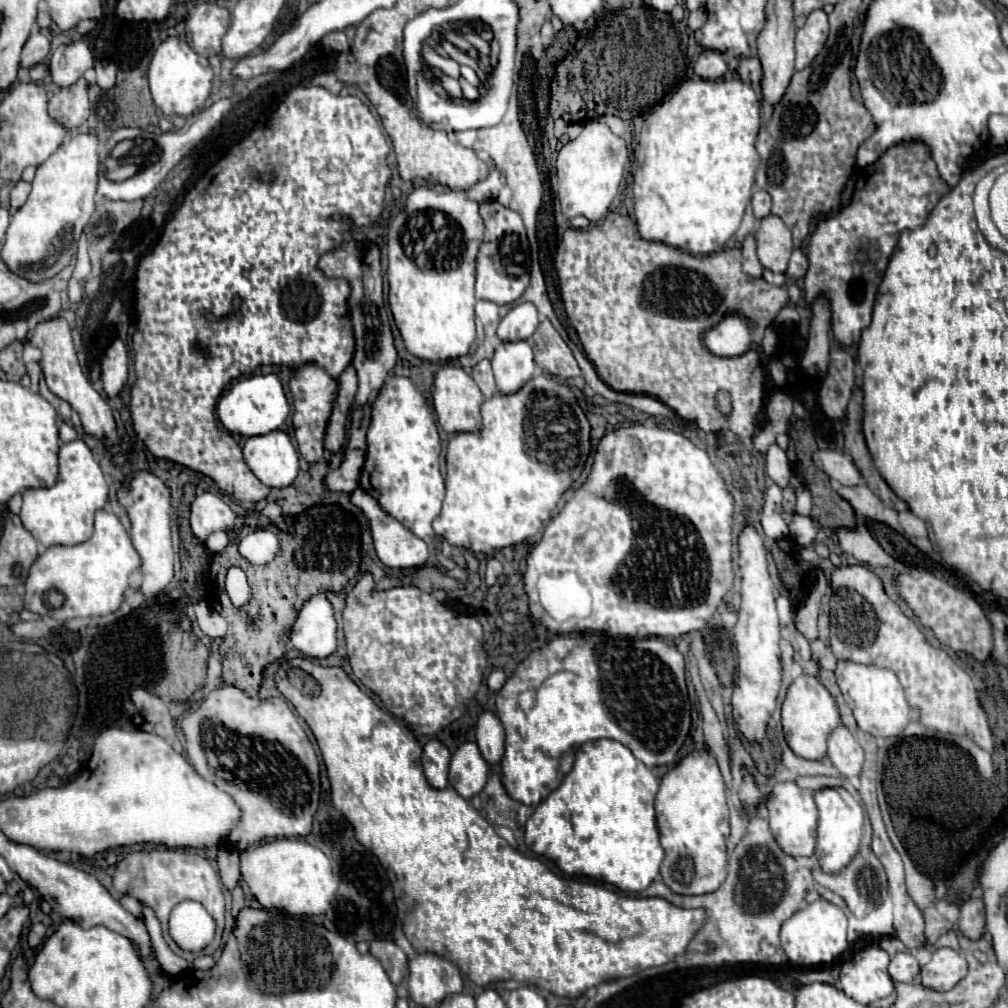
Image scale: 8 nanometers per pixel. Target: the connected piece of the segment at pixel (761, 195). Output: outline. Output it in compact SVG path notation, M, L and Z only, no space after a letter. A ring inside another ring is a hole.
M758 189L758 191L754 193L754 197L752 197L752 209L754 209L754 215L756 215L758 219L764 219L764 217L770 215L770 207L772 207L770 195L768 195L766 191Z

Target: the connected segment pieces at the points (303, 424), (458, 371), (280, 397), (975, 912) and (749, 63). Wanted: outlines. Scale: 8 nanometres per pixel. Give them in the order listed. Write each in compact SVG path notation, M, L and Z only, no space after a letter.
M304 363L302 367L292 371L288 385L292 391L292 401L294 401L292 423L294 423L294 433L298 441L298 451L308 463L316 463L324 455L324 435L326 435L332 407L338 395L338 379L332 377L326 369L318 367L316 363Z
M444 365L434 375L434 387L432 387L432 405L438 417L440 427L446 433L460 433L460 431L480 431L482 429L482 417L480 417L480 405L484 397L478 389L476 381L462 369L454 365Z
M254 375L234 383L218 401L216 413L218 413L218 421L226 431L252 437L252 435L266 435L270 431L276 431L288 417L290 407L282 383L276 375Z
M970 899L962 905L958 931L966 939L972 939L972 941L982 937L982 933L984 933L984 905L982 905L982 899Z
M740 59L738 65L738 75L744 83L758 83L762 71L760 71L760 61L758 59Z

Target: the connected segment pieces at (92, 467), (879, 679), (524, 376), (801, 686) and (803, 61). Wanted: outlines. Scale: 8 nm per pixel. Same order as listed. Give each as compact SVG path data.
M76 439L64 443L58 451L58 479L52 487L30 487L24 493L20 509L22 525L44 547L52 545L78 545L94 533L94 513L104 507L108 499L108 483L84 441Z
M838 661L836 681L844 695L844 701L850 705L858 727L874 737L894 737L904 731L910 721L910 705L906 703L902 685L894 671L874 665L860 665L854 661Z
M528 341L500 343L492 357L492 369L500 393L518 391L528 379L536 375L532 347Z
M800 675L798 679L794 679L782 703L782 729L790 749L804 759L820 761L826 757L826 739L830 737L830 731L834 731L834 727L838 725L838 705L836 699L828 693L828 689L812 675Z
M822 9L812 11L804 27L796 31L796 69L798 71L808 67L814 61L814 57L824 47L826 39L828 39L828 15Z

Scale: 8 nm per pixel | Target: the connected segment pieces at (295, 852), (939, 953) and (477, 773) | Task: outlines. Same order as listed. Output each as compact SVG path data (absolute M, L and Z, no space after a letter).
M282 838L242 851L240 873L264 909L284 909L290 915L322 915L332 906L331 901L336 899L340 889L340 875L334 871L332 861L318 847L312 847L310 843L300 841L299 838Z
M942 947L942 949L936 949L930 963L922 967L920 979L926 989L950 991L950 987L954 987L964 979L966 971L968 971L968 965L964 955L954 949Z
M464 743L450 761L450 785L464 799L478 795L488 779L488 763L482 759L476 743Z

